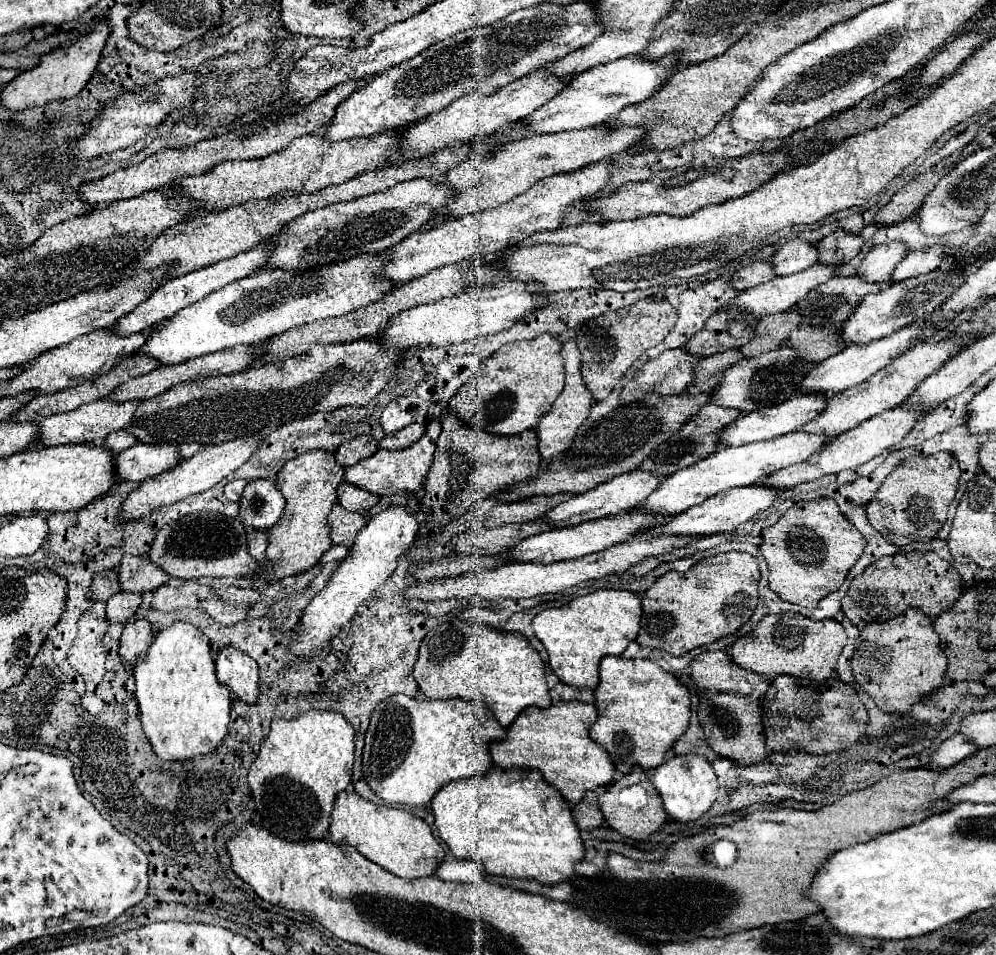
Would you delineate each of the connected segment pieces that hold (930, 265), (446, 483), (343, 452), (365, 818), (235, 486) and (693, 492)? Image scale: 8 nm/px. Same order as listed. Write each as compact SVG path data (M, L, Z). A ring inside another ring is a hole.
M929 247L923 251L913 251L901 261L901 265L897 265L893 269L893 277L889 283L925 275L925 273L937 269L941 265L941 259L943 259L943 247Z
M443 413L443 431L435 441L435 459L423 481L423 505L425 511L435 515L435 521L429 523L431 531L439 531L451 517L463 513L469 505L481 503L487 497L499 495L505 485L525 481L539 471L541 453L539 439L535 429L523 431L517 435L493 435L479 433L467 427L457 415Z
M357 435L351 441L345 441L337 449L335 455L343 467L351 467L351 465L359 463L361 459L371 457L377 449L379 449L379 441L373 435Z
M341 791L335 799L331 813L331 841L353 845L361 855L381 865L383 869L403 877L417 879L435 873L437 865L443 861L445 851L433 837L431 827L421 819L411 815L401 807L387 807L373 803L355 791Z
M235 479L235 481L229 481L229 483L225 485L225 497L227 497L229 501L237 503L239 497L241 497L241 493L243 493L243 489L245 489L247 485L249 485L247 479Z
M787 433L769 441L759 441L753 445L741 445L741 447L729 447L729 449L719 449L717 453L697 461L695 465L689 465L669 477L665 477L659 487L643 501L639 503L635 509L631 509L633 513L641 513L641 515L653 515L653 517L671 517L677 513L683 513L685 509L705 501L711 495L723 493L727 489L733 487L745 487L745 485L753 485L759 477L773 473L777 469L789 467L797 461L807 459L809 455L813 455L825 441L821 441L819 437L809 437L809 433Z

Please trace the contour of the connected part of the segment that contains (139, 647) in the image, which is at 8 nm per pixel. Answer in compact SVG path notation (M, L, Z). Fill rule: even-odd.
M133 619L129 625L125 625L121 635L121 647L119 655L121 661L127 665L135 665L135 661L145 653L153 639L153 627L147 619Z

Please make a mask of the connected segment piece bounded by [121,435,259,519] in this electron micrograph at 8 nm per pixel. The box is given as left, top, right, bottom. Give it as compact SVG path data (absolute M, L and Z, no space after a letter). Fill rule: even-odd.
M245 435L245 437L237 437L235 441L227 441L223 445L209 445L203 451L199 451L197 455L193 455L191 459L181 461L177 467L173 467L171 471L161 473L159 477L153 477L149 481L143 481L135 491L129 493L129 497L123 503L123 519L141 519L145 515L149 515L149 511L159 509L163 505L171 505L175 501L181 501L193 493L201 493L209 487L213 487L215 483L219 483L223 477L227 477L229 473L233 473L237 467L241 467L253 453L253 449L259 445L259 437L257 435Z

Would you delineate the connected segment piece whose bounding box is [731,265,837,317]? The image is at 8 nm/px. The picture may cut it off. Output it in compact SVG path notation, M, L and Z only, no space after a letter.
M813 265L801 273L793 273L787 277L775 277L767 283L741 291L731 303L739 309L749 311L755 317L763 317L769 313L783 313L799 299L803 299L811 289L825 283L835 275L837 267Z

